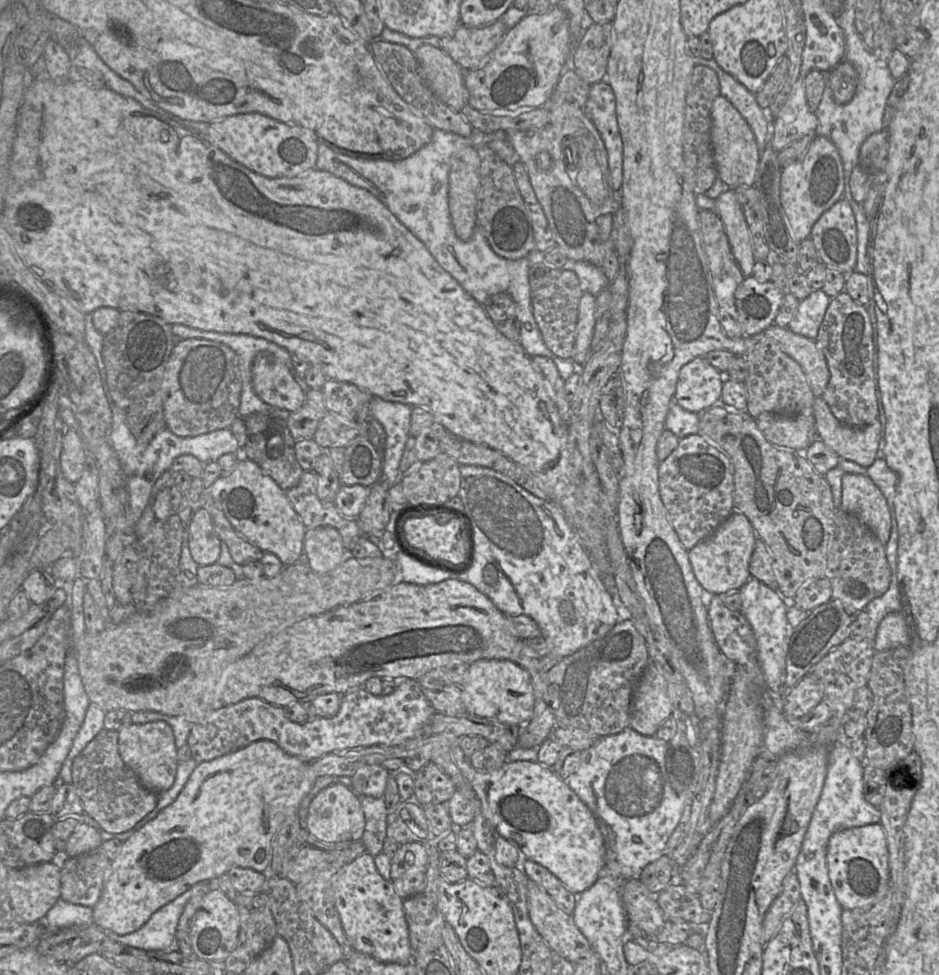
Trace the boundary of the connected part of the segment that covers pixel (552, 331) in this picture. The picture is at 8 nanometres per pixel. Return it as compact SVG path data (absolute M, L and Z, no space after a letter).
M568 265L558 278L531 292L533 315L543 341L559 358L572 359L582 294L578 276Z

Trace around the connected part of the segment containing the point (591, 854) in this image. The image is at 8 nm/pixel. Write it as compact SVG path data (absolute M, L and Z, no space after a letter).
M459 745L451 749L451 755L480 801L483 816L498 836L510 841L527 859L549 870L574 894L584 892L596 882L605 866L606 847L603 835L590 809L569 787L566 780L555 774L552 767L539 762L507 761L497 770L480 771L469 763Z

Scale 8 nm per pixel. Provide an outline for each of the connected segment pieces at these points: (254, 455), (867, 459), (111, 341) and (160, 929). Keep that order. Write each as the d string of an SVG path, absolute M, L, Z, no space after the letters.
M275 411L257 412L242 418L246 427L247 441L240 451L241 456L258 464L282 490L288 491L298 485L304 471L296 459L296 441L287 427L287 422Z
M815 397L812 406L817 438L841 459L849 460L868 468L877 458L881 440L881 424L875 422L853 428L840 423L822 397Z
M120 311L120 317L117 326L109 334L104 336L102 357L106 369L108 388L114 403L123 412L126 423L129 426L132 434L134 435L134 437L136 438L139 444L148 445L156 434L158 434L160 431L166 428L166 422L164 417L164 372L166 364L171 355L172 349L179 340L184 340L184 339L178 339L172 333L172 325L166 323L161 318L142 312L132 312L132 311Z
M199 882L154 912L137 931L126 935L107 934L111 940L125 946L144 951L169 951L176 943L177 925L186 903L194 895L206 894L211 889L213 882Z

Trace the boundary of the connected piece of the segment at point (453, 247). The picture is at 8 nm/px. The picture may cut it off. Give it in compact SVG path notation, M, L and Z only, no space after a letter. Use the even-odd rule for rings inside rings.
M434 129L431 140L417 150L412 155L400 159L368 159L348 156L334 151L325 144L319 143L317 149L317 161L315 168L327 171L337 177L342 178L348 183L364 188L379 199L390 212L417 238L419 239L440 264L478 303L485 304L493 295L506 293L511 296L516 306L517 318L522 323L526 323L528 318L528 292L531 289L529 284L529 268L531 260L529 257L523 257L516 260L510 260L498 256L489 245L485 235L477 226L472 237L468 241L459 239L454 231L451 216L448 207L448 179L449 171L454 155L467 146L479 147L487 145L498 155L500 159L509 165L517 161L516 152L512 145L504 137L505 132L495 134L486 134L474 130L473 133L464 137L452 132L440 129Z

